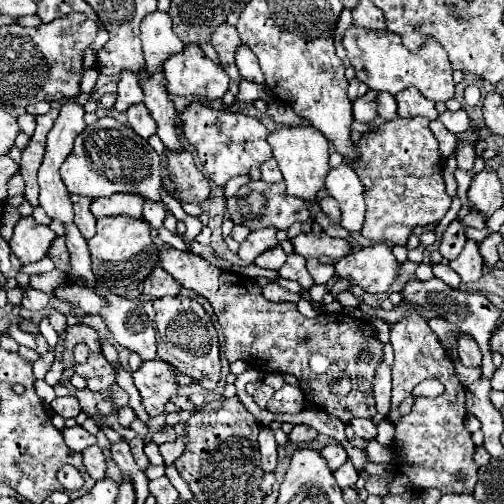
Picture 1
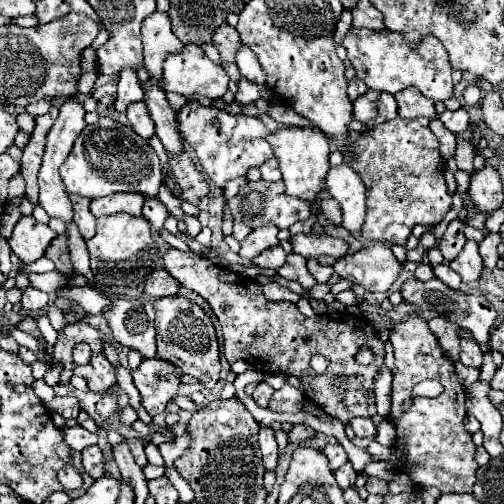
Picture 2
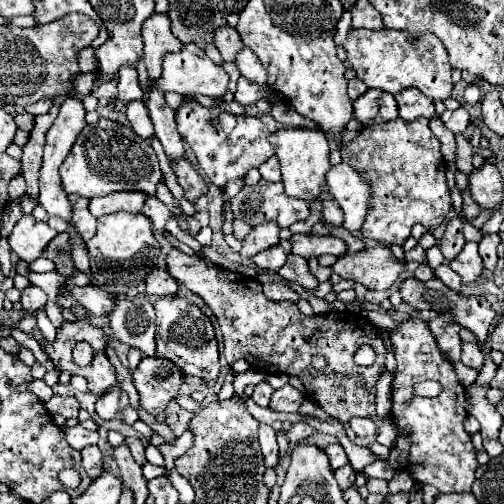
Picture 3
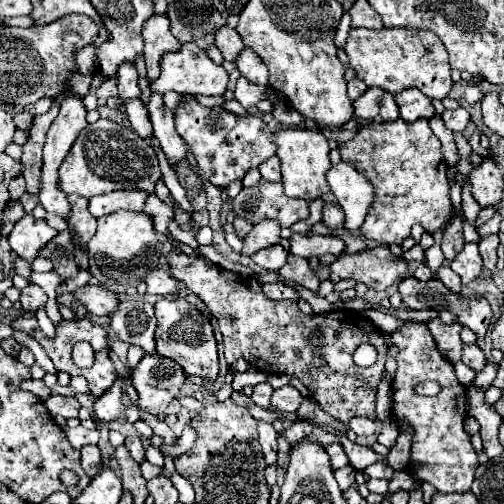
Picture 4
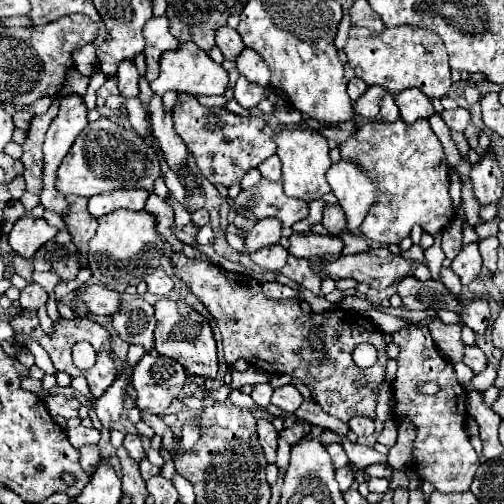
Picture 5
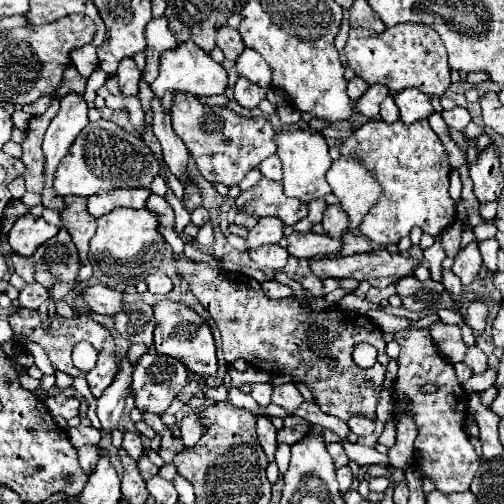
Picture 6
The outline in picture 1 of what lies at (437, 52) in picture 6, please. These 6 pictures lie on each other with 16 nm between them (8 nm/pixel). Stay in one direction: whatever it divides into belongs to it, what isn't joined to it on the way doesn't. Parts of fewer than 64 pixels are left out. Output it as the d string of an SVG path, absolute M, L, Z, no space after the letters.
M350 26L344 32L342 40L348 60L352 68L356 70L356 78L360 78L370 90L376 92L390 92L396 94L408 86L416 86L428 100L434 102L446 102L454 98L454 80L452 80L452 66L448 60L448 54L436 40L428 40L418 54L410 54L400 36L388 30L368 30L368 28L358 28Z

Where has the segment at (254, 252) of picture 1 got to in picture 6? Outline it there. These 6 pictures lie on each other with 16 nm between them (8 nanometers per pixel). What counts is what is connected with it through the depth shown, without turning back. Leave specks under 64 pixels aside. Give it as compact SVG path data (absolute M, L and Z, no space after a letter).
M268 216L264 220L258 220L258 224L248 232L246 252L260 246L268 246L268 244L278 244L282 238L282 230L284 230L284 224L280 224L280 220L276 218Z

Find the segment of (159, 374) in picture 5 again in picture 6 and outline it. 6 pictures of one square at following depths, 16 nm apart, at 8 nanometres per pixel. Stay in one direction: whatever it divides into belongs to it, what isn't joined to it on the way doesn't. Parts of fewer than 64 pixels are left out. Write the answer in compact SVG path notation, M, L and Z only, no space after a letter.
M146 352L134 366L132 374L136 408L142 412L164 414L188 384L188 376L188 370L178 360L158 352Z

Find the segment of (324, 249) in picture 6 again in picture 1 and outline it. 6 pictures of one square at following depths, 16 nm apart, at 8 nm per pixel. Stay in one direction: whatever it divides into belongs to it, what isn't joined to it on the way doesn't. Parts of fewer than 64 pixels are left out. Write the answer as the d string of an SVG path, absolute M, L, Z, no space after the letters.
M324 232L316 234L298 234L294 240L294 252L300 254L302 258L320 258L320 256L328 256L334 262L338 262L340 258L344 258L346 254L350 254L350 242L348 240L338 240L338 238L330 238Z

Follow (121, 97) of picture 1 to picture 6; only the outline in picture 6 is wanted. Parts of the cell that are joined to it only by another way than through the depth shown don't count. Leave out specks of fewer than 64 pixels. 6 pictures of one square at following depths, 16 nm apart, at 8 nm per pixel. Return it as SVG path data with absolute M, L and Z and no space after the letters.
M124 60L124 62L120 62L116 76L118 76L118 84L120 84L122 96L138 96L140 72L138 72L134 60Z

